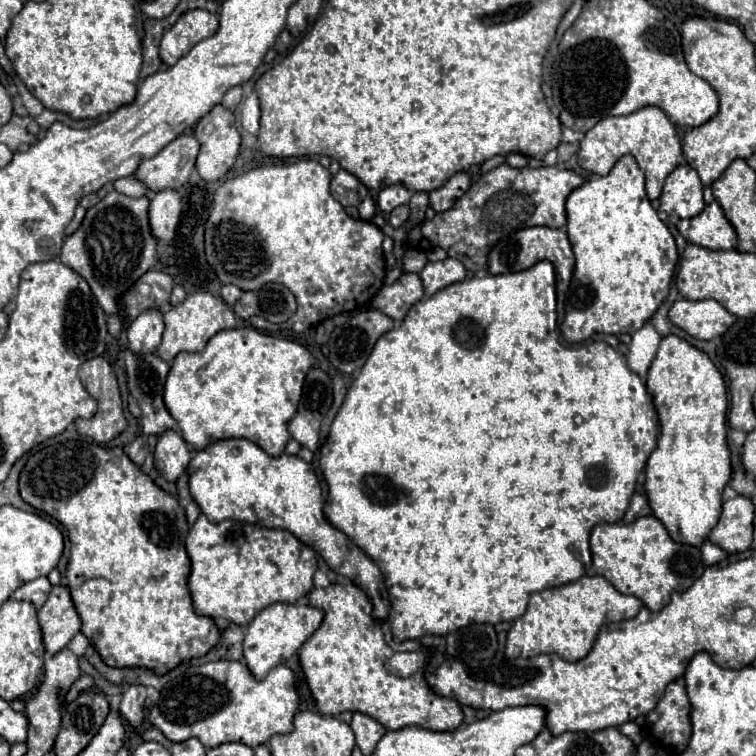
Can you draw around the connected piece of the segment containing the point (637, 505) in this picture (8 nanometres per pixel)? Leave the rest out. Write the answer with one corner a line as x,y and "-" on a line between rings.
634,494
632,496
632,502
630,502
630,508
626,510
626,516
624,516
624,522
632,522
640,516
650,516
652,510
650,510
650,504
646,500
646,496
642,494

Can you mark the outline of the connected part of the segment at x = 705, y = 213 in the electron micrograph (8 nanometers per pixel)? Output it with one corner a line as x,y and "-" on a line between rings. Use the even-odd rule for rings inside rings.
718,202
708,204
698,216
678,222
680,234
690,242
710,250
732,250
738,246
734,226
724,216

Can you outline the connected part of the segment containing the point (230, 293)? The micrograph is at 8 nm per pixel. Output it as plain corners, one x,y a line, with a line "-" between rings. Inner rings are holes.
224,284
224,286
222,286
222,298
224,298
230,306
240,298
240,294
242,294
242,290
240,290
238,286
234,286
234,284

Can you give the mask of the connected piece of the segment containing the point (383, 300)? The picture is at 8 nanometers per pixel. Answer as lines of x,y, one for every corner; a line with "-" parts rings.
404,272
394,284
380,288
380,292
374,296
372,306
392,320
402,322
406,312
412,304
416,304
424,296
424,286
418,274

